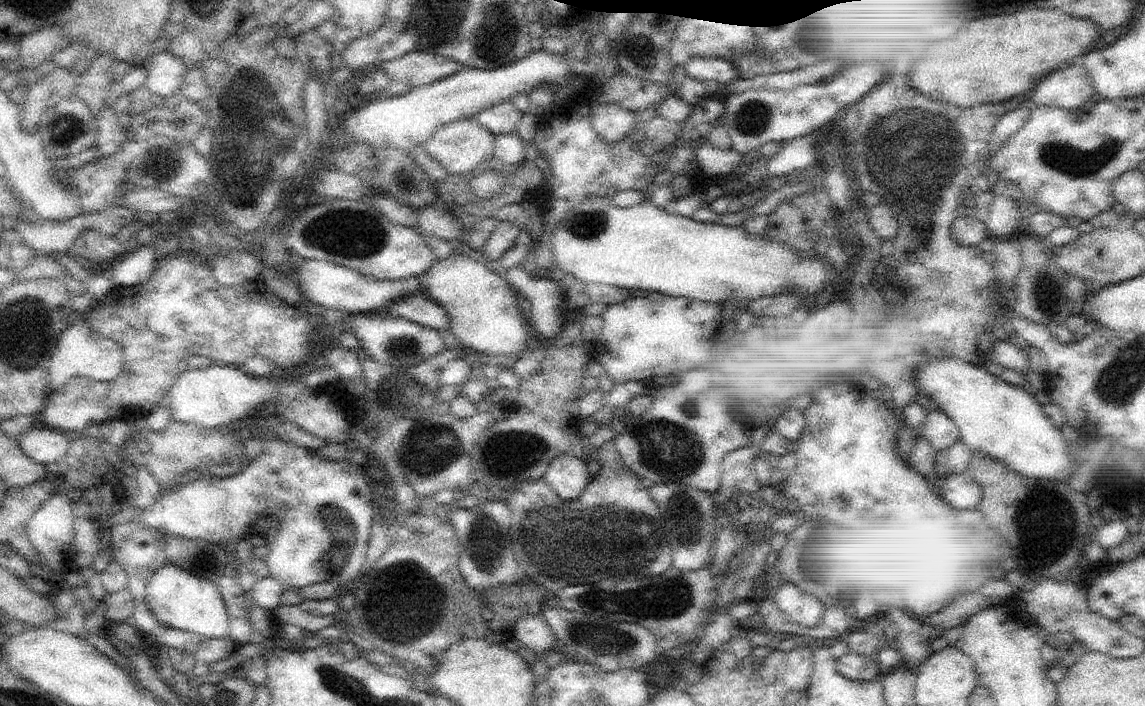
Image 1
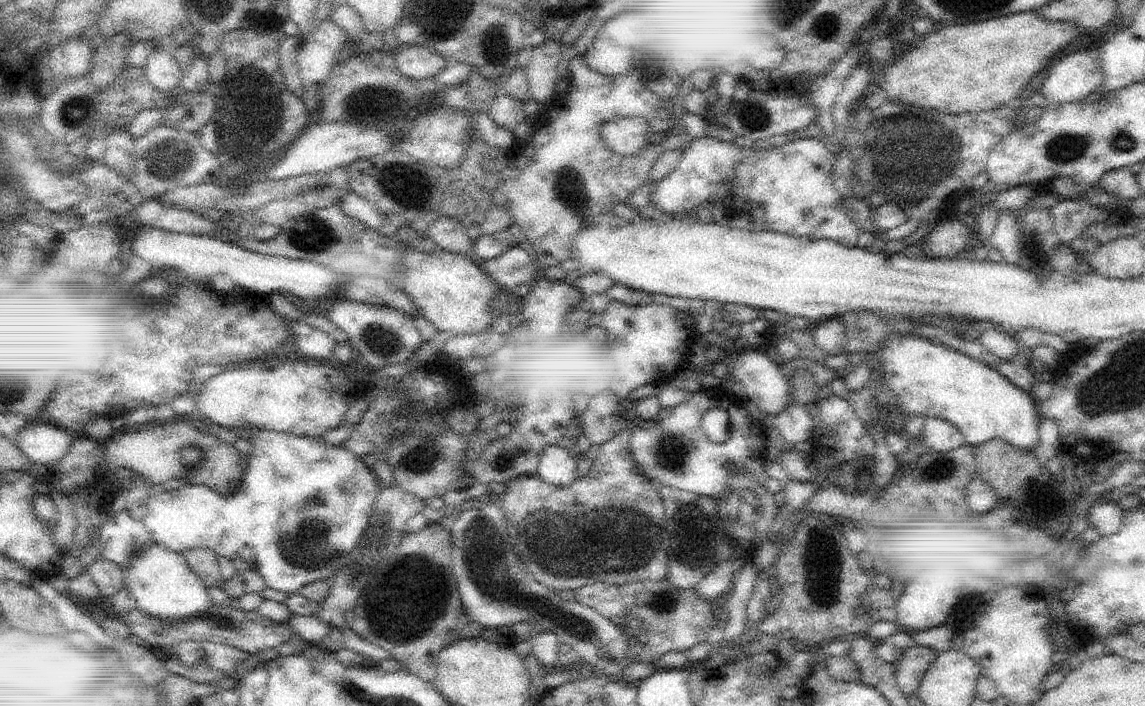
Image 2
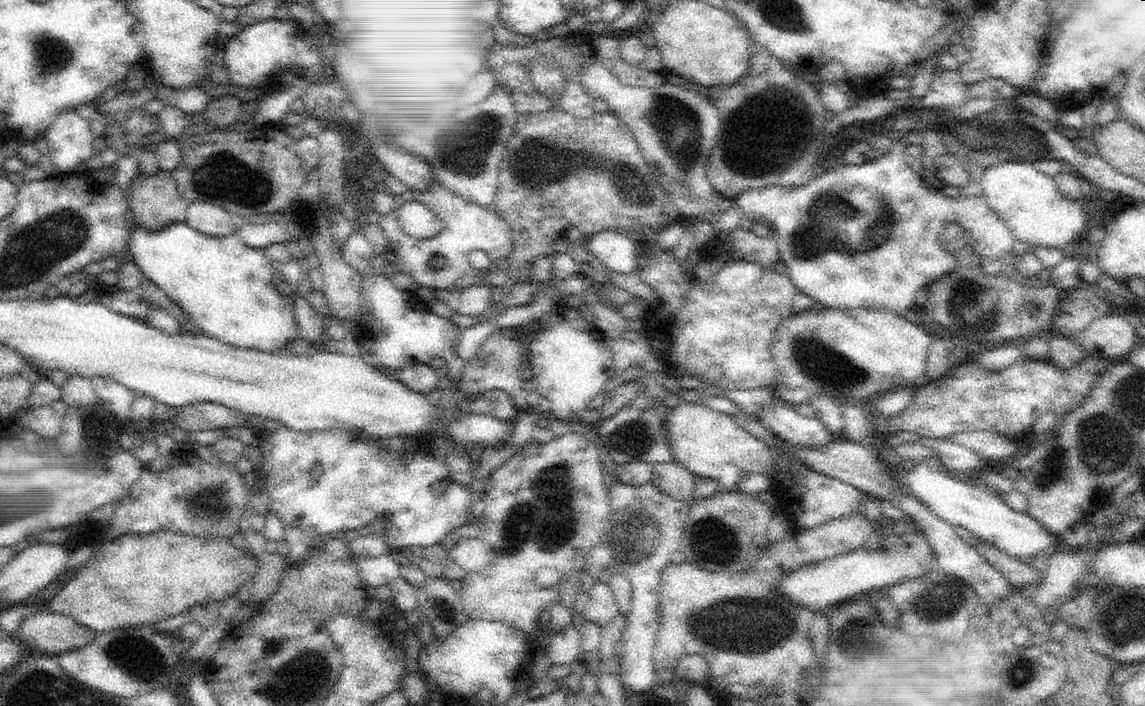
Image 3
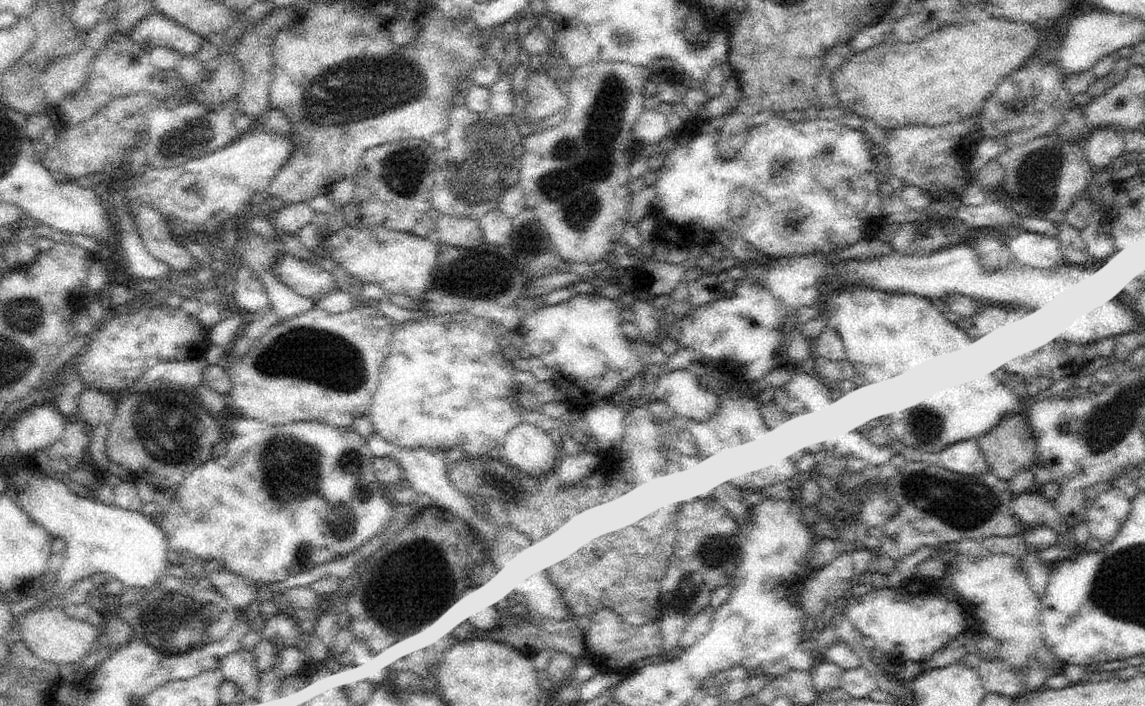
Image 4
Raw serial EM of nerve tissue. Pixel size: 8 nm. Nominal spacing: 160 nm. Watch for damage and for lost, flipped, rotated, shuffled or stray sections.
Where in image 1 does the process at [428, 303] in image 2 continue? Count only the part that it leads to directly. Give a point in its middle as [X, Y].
[484, 311]

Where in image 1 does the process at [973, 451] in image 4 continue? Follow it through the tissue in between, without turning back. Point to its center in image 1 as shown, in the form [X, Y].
[939, 429]

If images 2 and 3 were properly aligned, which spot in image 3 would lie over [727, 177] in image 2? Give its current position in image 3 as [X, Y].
[396, 507]

